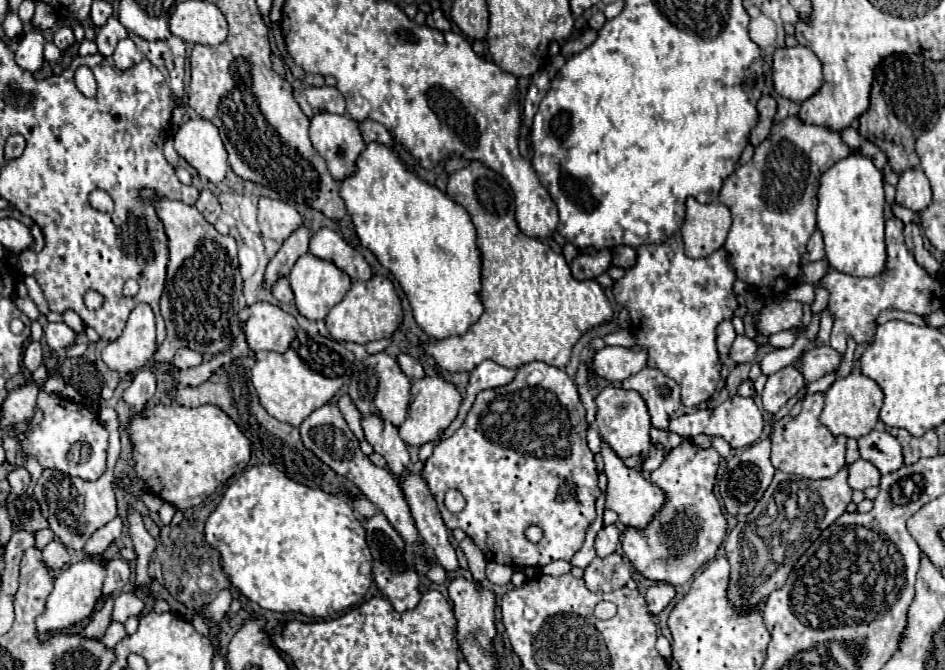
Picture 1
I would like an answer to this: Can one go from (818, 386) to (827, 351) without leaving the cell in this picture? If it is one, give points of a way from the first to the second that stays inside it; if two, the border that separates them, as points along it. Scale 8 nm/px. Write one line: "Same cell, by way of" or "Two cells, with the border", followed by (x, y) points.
Two cells, with the border (806, 384), (815, 382), (816, 380), (819, 380), (820, 378), (826, 376), (826, 374), (831, 374), (832, 372), (837, 371)

